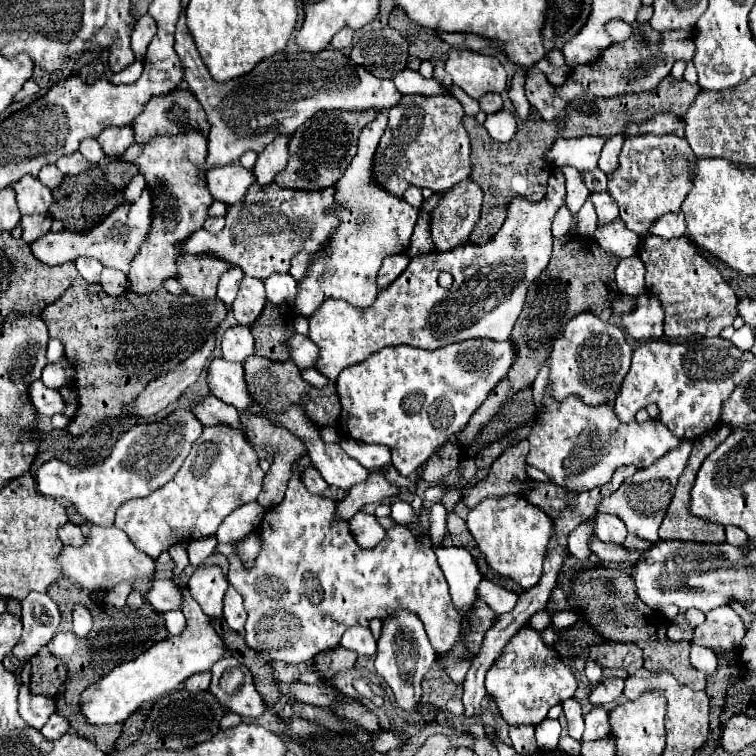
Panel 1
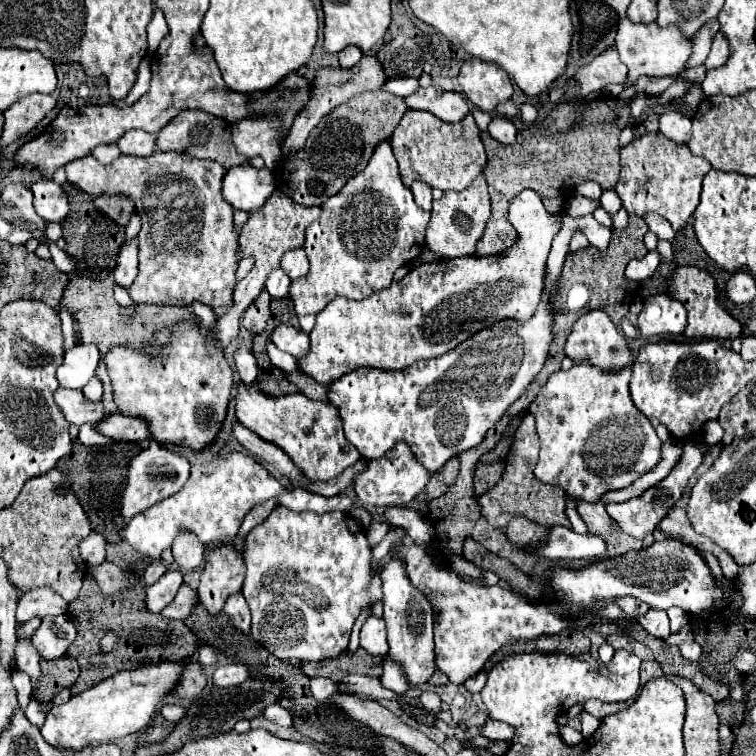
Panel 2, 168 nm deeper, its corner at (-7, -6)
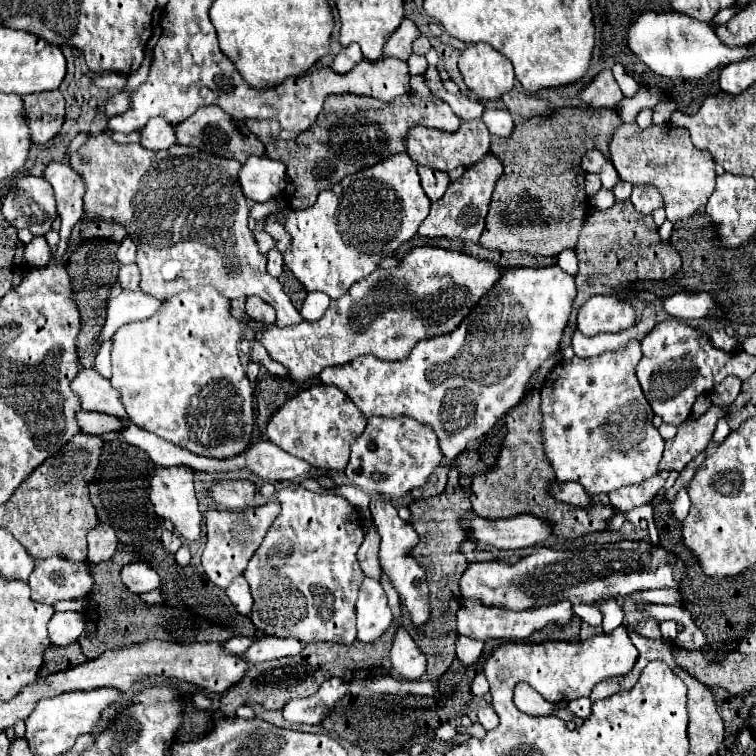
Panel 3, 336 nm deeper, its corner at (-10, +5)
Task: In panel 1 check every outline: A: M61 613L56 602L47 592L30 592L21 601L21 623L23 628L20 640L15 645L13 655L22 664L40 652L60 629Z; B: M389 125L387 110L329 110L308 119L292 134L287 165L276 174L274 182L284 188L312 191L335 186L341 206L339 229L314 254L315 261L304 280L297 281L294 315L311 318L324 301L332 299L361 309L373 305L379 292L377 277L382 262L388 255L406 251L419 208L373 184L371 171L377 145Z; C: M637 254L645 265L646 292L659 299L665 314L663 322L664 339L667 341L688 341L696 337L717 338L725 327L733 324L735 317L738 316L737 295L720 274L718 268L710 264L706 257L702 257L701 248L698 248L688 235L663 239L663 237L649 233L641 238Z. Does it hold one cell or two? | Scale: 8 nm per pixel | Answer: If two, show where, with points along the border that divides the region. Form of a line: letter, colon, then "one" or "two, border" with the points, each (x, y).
A: one
B: two, border (377, 111), (371, 121), (360, 130), (355, 154), (335, 185)
C: one

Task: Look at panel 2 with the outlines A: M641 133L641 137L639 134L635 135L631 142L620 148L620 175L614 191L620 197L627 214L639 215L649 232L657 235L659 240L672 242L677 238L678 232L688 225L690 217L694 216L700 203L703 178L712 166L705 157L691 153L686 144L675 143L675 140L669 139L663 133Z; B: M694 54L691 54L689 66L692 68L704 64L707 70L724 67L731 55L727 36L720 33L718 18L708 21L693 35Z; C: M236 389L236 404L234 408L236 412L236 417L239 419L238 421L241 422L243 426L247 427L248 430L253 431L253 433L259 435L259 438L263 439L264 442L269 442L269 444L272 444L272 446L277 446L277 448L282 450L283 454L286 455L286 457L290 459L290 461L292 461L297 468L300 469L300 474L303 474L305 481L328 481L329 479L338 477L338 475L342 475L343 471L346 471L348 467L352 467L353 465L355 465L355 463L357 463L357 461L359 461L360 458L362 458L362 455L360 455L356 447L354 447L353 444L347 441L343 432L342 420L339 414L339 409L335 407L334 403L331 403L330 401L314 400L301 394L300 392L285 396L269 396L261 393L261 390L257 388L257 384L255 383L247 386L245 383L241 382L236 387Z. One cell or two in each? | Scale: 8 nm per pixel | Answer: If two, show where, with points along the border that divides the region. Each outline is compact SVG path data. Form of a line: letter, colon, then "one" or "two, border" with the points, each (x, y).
A: two, border (641, 216), (647, 211), (657, 212), (677, 232)
B: two, border (719, 32), (712, 38), (708, 54), (703, 61), (704, 63)
C: one

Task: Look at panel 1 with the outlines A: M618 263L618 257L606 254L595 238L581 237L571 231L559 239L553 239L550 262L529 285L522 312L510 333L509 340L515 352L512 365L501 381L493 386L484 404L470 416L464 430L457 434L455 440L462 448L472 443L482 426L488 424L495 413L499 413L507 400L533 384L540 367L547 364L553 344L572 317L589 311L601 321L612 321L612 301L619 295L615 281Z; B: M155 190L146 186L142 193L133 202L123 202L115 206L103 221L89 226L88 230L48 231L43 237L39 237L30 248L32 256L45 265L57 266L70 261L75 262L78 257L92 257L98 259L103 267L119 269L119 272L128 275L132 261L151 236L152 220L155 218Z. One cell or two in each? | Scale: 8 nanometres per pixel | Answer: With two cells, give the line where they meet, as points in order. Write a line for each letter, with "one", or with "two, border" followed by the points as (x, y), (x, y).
A: one
B: one

